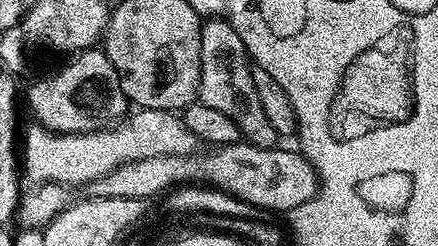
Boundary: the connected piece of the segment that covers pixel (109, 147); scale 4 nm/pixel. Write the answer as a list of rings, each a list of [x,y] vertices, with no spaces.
[[[137,108],[110,127],[83,134],[54,133],[36,122],[30,125],[23,132],[23,176],[26,181],[33,180],[29,182],[34,185],[88,186],[92,180],[103,178],[121,164],[163,154],[195,152],[199,148],[198,137],[187,128],[182,117],[167,110]]]

